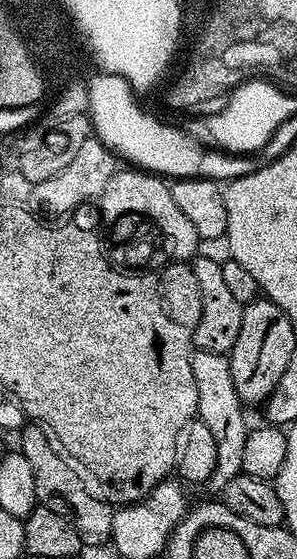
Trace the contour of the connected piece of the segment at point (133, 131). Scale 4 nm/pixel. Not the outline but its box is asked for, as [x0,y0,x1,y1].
[96,110,259,181]

